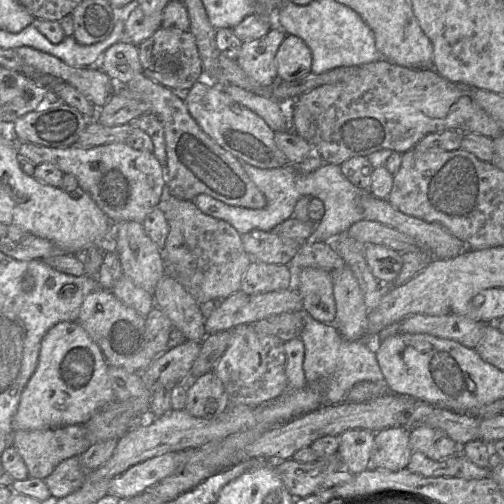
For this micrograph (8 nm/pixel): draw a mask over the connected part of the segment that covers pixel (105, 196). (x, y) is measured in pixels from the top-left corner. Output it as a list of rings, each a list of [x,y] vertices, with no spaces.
[[[15,140],[20,158],[26,158],[35,166],[52,164],[64,174],[75,176],[79,187],[87,192],[98,207],[112,222],[136,221],[143,223],[145,217],[160,206],[166,194],[166,174],[164,166],[152,152],[136,150],[125,143],[111,143],[90,148],[71,146],[64,149],[38,146],[32,143]]]

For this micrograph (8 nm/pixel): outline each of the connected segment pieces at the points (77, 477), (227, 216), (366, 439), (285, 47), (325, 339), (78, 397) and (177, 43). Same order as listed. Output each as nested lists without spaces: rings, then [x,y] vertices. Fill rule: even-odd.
[[[72,456],[61,461],[44,481],[53,500],[58,500],[82,487],[88,472],[81,466],[79,456]]]
[[[248,163],[242,166],[255,183],[258,189],[265,195],[266,206],[260,209],[250,209],[228,205],[209,195],[197,195],[192,201],[196,207],[206,215],[226,221],[232,225],[241,235],[253,230],[269,232],[277,225],[292,217],[297,201],[304,196],[319,198],[325,208],[322,219],[316,224],[310,240],[326,241],[335,234],[345,232],[356,221],[362,220],[359,210],[359,196],[365,190],[353,185],[341,172],[340,166],[326,163],[314,171],[303,173],[295,164],[287,164],[280,168],[262,169]]]
[[[351,428],[338,436],[337,453],[343,465],[342,468],[356,475],[370,467],[374,434],[366,429]]]
[[[288,34],[277,50],[276,65],[279,80],[296,80],[311,72],[311,50],[301,38]]]
[[[303,309],[300,312],[302,313],[304,322],[302,332],[299,336],[305,347],[303,369],[308,385],[321,392],[323,405],[344,402],[350,389],[360,381],[379,382],[384,380],[374,351],[375,337],[366,337],[363,340],[350,341],[339,333],[337,327],[333,323],[320,322]]]
[[[77,321],[54,325],[41,340],[38,364],[22,391],[13,431],[84,424],[96,410],[115,400],[108,366],[100,347]]]
[[[160,27],[138,46],[138,55],[143,73],[148,78],[177,93],[185,93],[204,78],[196,41],[189,30]]]

